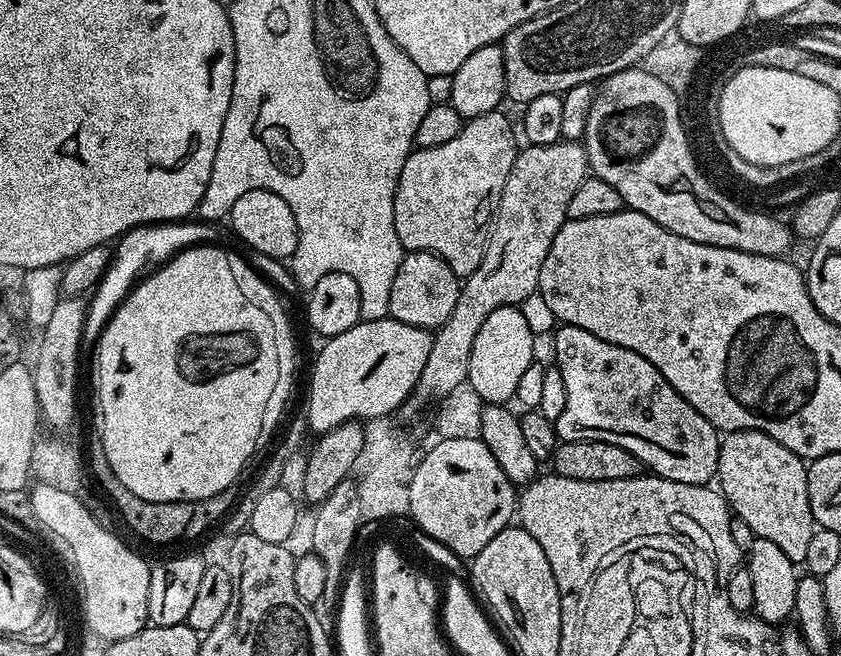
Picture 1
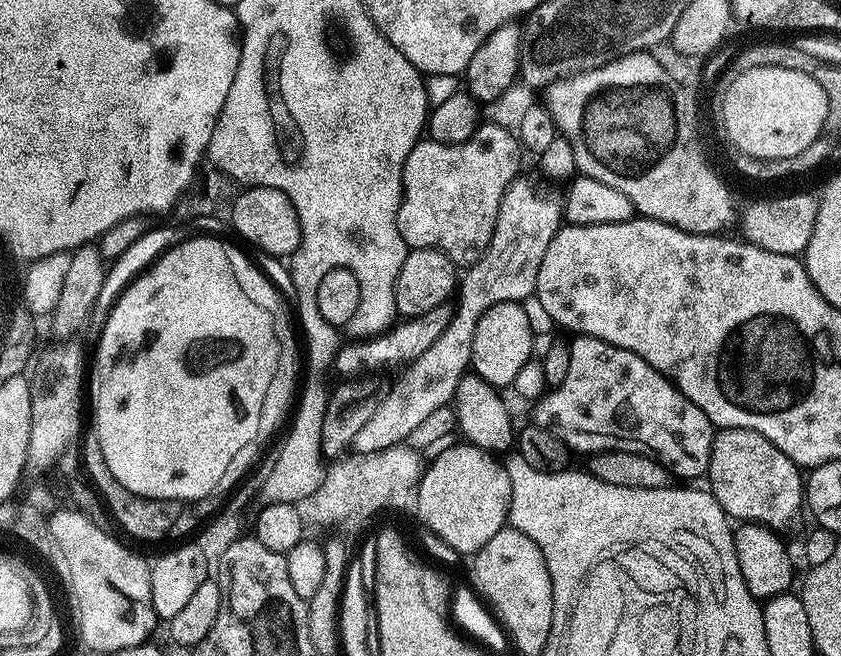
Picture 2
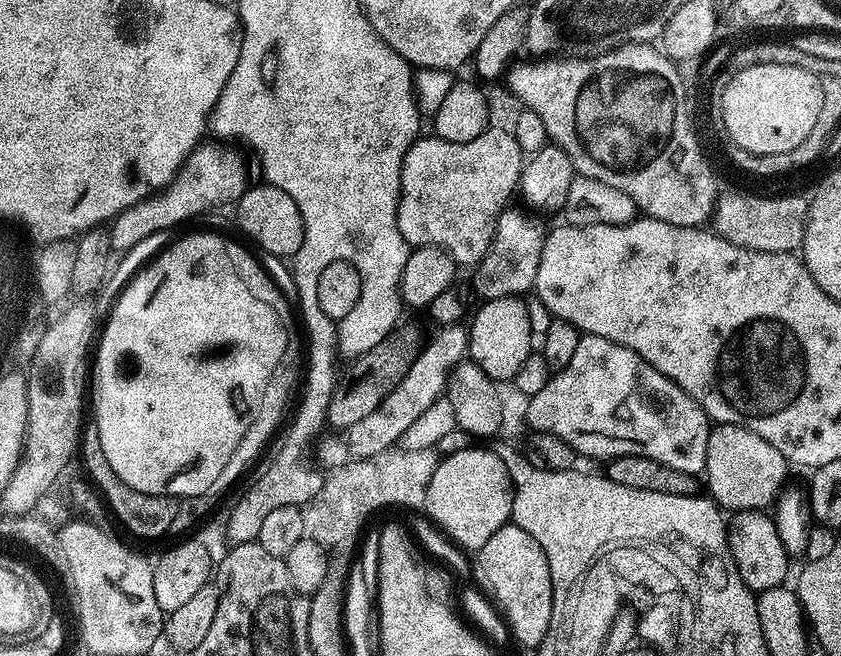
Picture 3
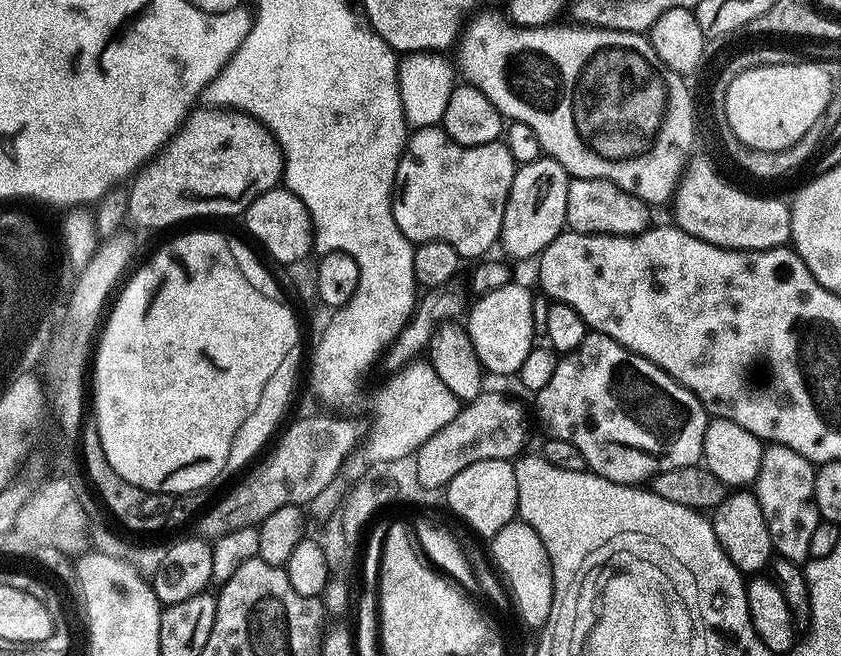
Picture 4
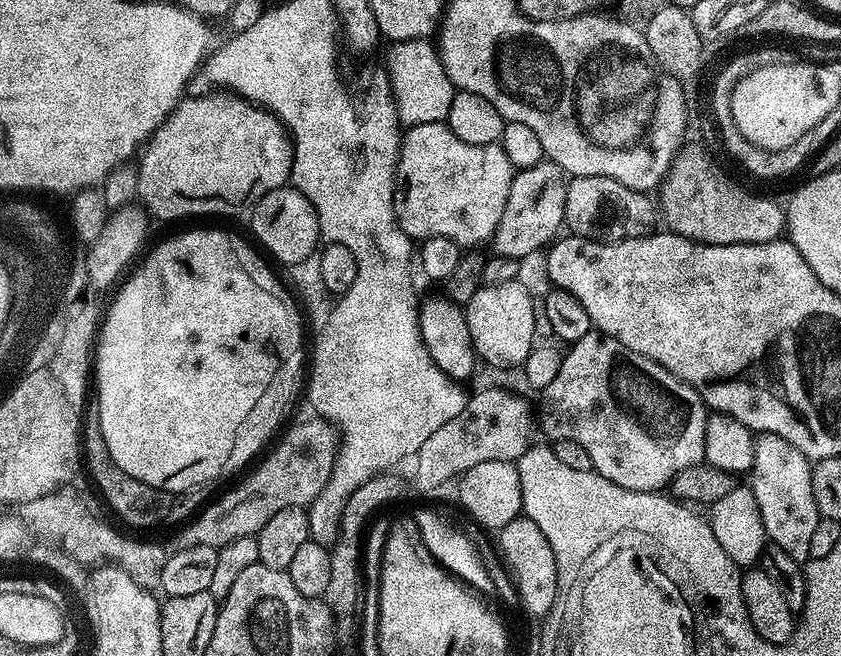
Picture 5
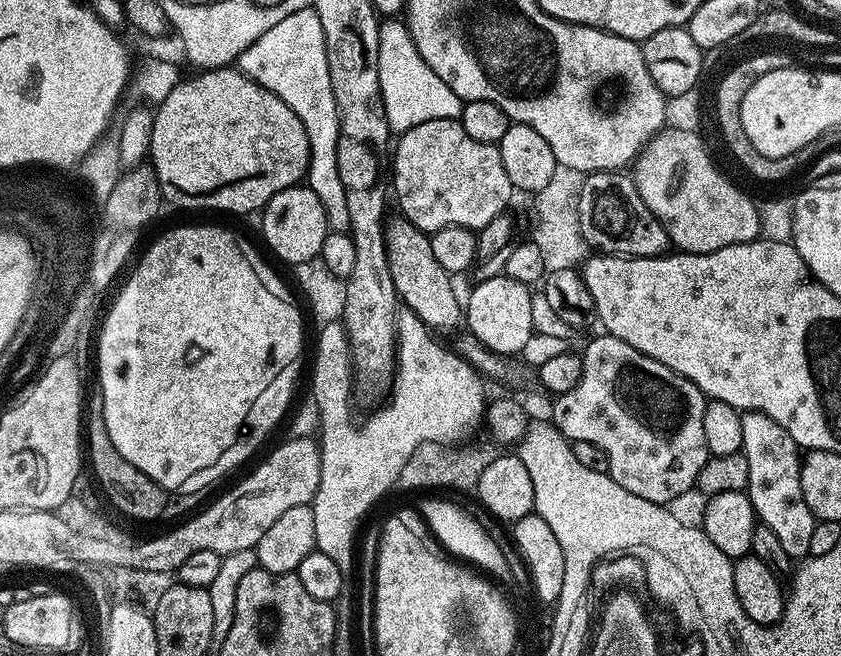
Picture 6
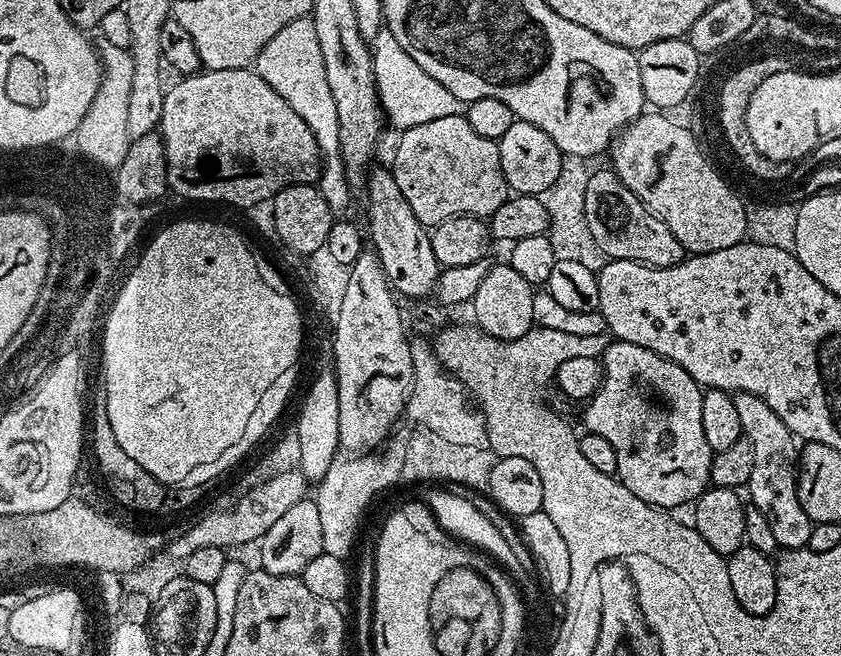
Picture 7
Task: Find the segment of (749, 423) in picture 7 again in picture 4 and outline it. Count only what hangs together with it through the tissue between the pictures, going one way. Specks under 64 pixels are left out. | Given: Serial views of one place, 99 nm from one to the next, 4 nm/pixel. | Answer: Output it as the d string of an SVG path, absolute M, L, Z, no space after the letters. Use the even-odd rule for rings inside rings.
M768 444L754 485L754 494L762 506L775 555L798 565L809 559L810 537L814 535L814 526L822 523L816 499L812 497L816 470L817 465L798 454L798 450L790 450L781 444Z

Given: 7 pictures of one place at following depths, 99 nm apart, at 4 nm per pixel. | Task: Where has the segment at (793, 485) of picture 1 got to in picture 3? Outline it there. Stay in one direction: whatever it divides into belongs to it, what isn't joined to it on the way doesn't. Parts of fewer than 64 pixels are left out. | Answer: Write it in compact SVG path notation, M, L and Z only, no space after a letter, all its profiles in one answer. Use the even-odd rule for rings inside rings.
M716 424L709 431L703 470L703 475L708 476L706 492L721 509L729 513L745 512L750 508L767 509L784 482L784 468L784 455L774 450L766 438L758 438L754 430L737 424Z

